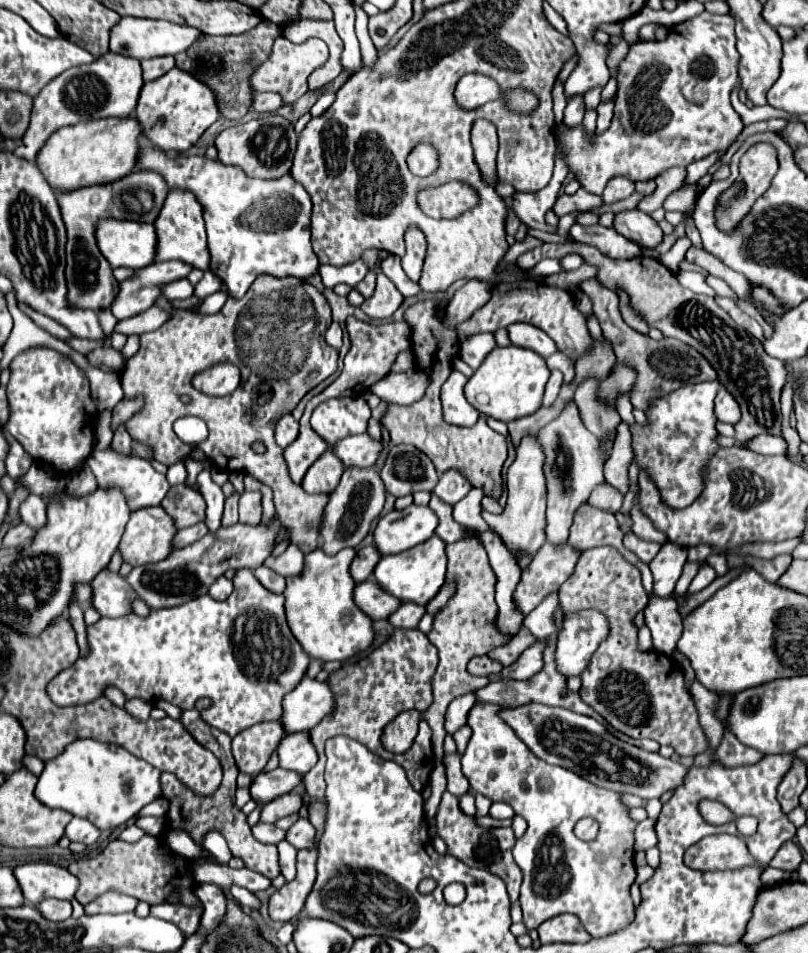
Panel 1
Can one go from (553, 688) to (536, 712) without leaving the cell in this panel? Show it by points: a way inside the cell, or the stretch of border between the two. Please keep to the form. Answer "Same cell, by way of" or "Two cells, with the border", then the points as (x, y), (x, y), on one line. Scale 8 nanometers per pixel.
Two cells, with the border (503, 708), (521, 707), (529, 702), (543, 703), (544, 705), (561, 707), (587, 715), (592, 717), (592, 719), (596, 719), (598, 723), (603, 724)

